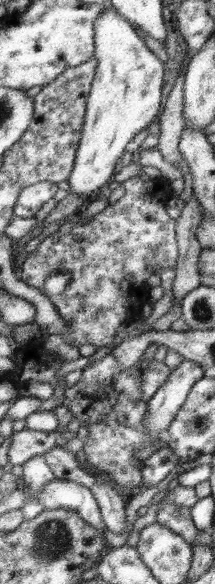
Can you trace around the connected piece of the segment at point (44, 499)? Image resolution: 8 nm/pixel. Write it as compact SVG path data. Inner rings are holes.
M53 479L45 489L37 492L37 500L45 509L67 509L75 511L91 527L97 528L97 535L105 540L101 511L94 493L79 483Z

